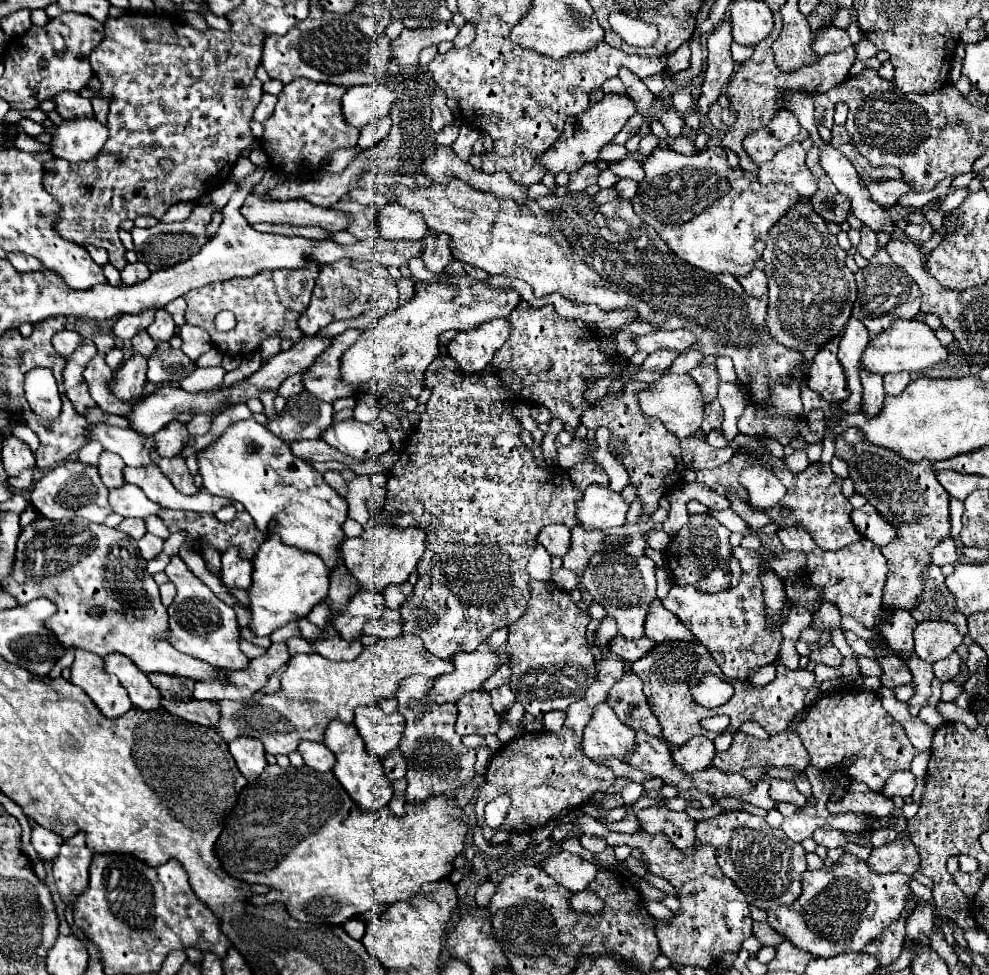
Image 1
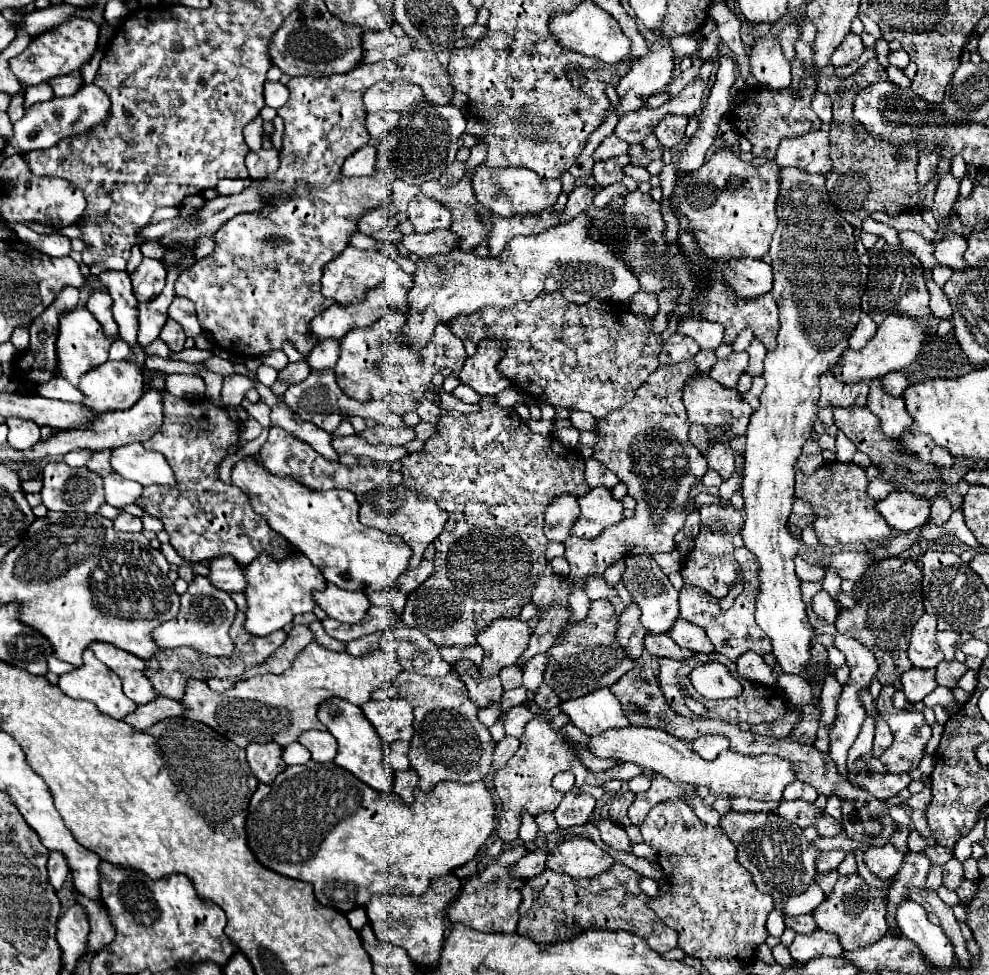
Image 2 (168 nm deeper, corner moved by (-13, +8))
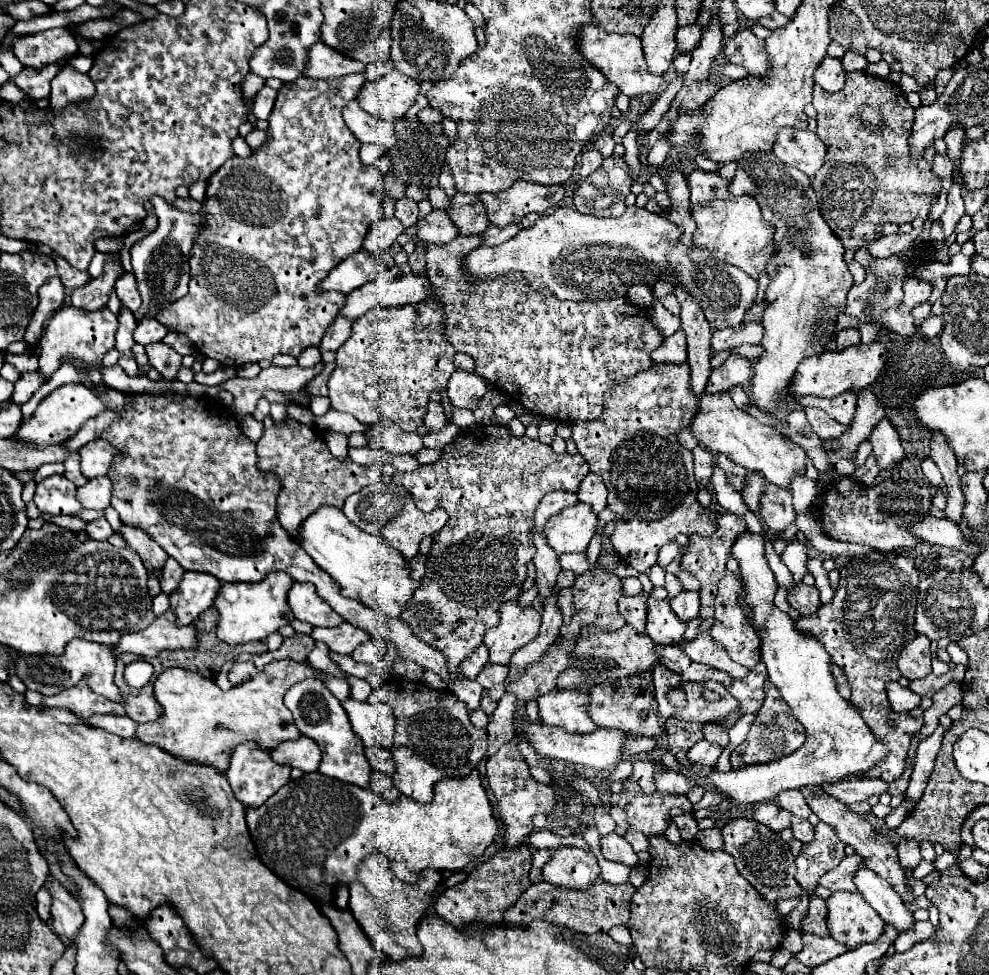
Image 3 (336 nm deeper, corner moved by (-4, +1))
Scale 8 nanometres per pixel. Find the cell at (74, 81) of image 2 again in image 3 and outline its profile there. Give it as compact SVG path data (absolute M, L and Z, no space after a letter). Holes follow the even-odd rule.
M49 64L47 68L43 68L43 72L27 72L27 70L23 70L19 76L13 78L13 82L19 88L23 88L33 100L49 98L51 80L59 74L59 70L63 70L63 66L59 66L59 64Z

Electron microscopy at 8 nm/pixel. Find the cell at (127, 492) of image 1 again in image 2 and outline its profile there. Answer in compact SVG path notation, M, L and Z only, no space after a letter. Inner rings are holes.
M116 473L102 477L102 481L104 481L104 501L112 507L132 505L142 493L142 485L138 485L136 481L124 479Z

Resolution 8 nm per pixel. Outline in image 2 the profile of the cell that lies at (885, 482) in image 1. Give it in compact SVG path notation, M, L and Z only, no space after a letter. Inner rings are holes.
M844 407L844 409L834 409L834 423L838 427L838 431L842 431L856 447L858 451L866 453L872 459L872 465L880 469L880 477L884 481L890 481L894 485L898 485L898 491L908 491L914 489L914 495L926 497L926 499L936 499L944 485L940 481L940 475L936 471L934 465L926 465L922 461L918 461L914 455L910 453L902 453L898 449L898 441L888 439L882 431L880 431L880 421L872 415L872 411L868 407Z

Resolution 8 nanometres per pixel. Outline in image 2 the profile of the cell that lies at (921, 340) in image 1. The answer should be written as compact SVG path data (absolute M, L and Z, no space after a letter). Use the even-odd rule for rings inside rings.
M894 315L894 317L886 317L884 323L878 327L876 335L866 343L864 349L860 351L852 351L846 349L840 357L840 361L830 369L834 373L834 377L842 383L858 383L858 381L872 381L872 379L880 379L890 371L900 371L904 367L908 367L920 353L920 347L924 345L926 337L926 325L918 323L912 317L906 315Z

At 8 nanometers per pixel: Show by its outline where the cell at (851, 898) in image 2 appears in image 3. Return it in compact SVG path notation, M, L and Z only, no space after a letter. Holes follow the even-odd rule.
M859 892L831 894L827 900L827 910L829 936L847 948L875 942L885 930L879 914L863 900Z

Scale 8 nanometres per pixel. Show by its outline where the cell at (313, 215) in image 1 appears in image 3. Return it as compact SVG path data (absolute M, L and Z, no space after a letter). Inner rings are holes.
M393 216L393 218L379 218L375 224L369 226L367 236L363 240L363 248L375 254L381 254L383 250L387 250L397 236L403 232L403 224Z

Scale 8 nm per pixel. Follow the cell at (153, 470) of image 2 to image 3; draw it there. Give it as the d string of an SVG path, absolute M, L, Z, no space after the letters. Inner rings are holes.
M97 438L89 444L85 444L79 452L81 456L81 472L87 478L97 478L97 476L107 476L109 470L113 468L115 456L119 456L119 448L111 446L109 442Z

